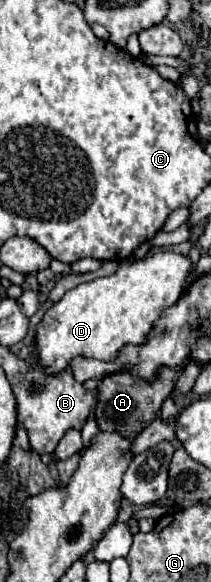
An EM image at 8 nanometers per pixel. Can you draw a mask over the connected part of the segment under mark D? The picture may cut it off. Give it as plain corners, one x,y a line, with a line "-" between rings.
156,252
136,262
120,262
116,274
96,278
66,292
60,302
46,310
42,322
34,330
34,348
38,364
46,376
58,376
68,370
76,356
114,362
122,348
140,346
162,312
178,302
182,284
192,264
186,256
174,252

